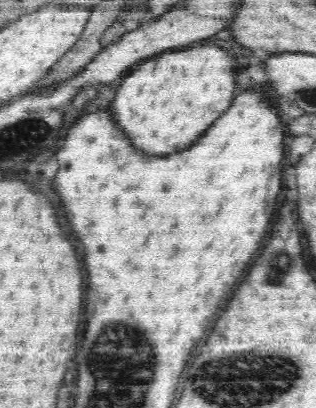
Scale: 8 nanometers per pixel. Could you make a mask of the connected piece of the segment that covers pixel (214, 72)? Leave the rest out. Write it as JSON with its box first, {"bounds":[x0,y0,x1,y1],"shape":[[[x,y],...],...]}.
{"bounds":[111,45,235,153],"shape":[[[195,45],[185,51],[165,51],[161,55],[145,59],[139,67],[133,67],[122,77],[115,99],[111,102],[117,109],[117,117],[125,121],[125,129],[153,153],[169,153],[169,149],[181,149],[189,141],[197,141],[203,131],[229,109],[235,97],[235,59],[227,49],[215,45]]]}

